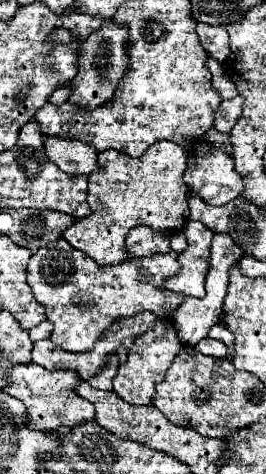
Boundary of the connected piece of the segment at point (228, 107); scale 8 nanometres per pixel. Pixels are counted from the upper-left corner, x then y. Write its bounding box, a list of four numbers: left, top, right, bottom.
[214,96,242,132]

